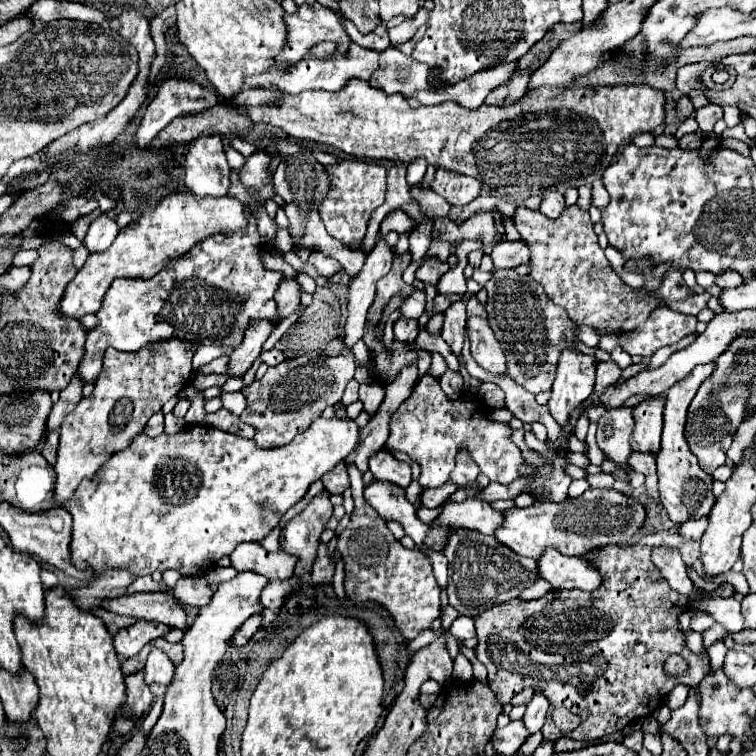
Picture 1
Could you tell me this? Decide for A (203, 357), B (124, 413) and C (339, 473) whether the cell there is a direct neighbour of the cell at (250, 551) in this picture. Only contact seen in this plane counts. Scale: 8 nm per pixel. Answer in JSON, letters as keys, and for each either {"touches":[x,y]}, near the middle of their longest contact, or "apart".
{"A":"apart","B":"apart","C":"apart"}

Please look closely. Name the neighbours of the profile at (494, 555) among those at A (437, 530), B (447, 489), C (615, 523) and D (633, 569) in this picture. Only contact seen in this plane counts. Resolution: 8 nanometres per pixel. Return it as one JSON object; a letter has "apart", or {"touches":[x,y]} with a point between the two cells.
{"A":{"touches":[464,529]},"B":"apart","C":{"touches":[511,549]},"D":{"touches":[495,605]}}

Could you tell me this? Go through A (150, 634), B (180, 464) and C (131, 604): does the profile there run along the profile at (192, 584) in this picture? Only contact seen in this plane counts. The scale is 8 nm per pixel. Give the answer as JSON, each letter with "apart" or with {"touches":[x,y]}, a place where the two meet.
{"A":"apart","B":{"touches":[190,576]},"C":{"touches":[176,597]}}

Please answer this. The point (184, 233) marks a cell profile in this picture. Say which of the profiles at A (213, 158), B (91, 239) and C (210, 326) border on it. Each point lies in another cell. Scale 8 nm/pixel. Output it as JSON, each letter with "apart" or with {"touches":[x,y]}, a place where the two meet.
{"A":{"touches":[206,196]},"B":{"touches":[108,246]},"C":{"touches":[176,258]}}

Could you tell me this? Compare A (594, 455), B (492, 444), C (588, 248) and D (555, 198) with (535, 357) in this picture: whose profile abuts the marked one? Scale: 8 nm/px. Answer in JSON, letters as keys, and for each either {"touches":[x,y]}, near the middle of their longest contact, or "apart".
{"A":"apart","B":"apart","C":{"touches":[552,300]},"D":"apart"}

